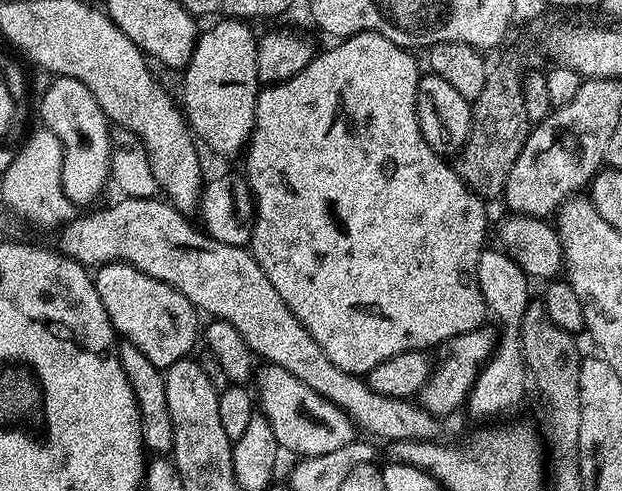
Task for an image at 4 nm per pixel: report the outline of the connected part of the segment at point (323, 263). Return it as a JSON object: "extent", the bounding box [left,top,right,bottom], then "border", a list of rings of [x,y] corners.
{"extent":[244,30,488,376],"border":[[[371,30],[343,37],[339,42],[342,42],[339,46],[334,46],[331,50],[324,51],[323,54],[322,51],[315,53],[314,59],[300,72],[296,72],[296,76],[292,76],[283,82],[263,85],[258,91],[254,130],[250,134],[249,143],[244,150],[244,159],[246,158],[244,177],[246,183],[250,185],[251,194],[254,195],[254,227],[252,228],[248,249],[254,255],[256,264],[260,264],[264,276],[268,276],[268,280],[272,280],[272,288],[276,288],[280,292],[280,300],[284,300],[288,304],[288,308],[296,316],[296,320],[300,320],[300,324],[310,333],[312,340],[316,340],[316,344],[320,344],[324,356],[328,356],[328,360],[332,360],[332,364],[336,364],[336,368],[340,368],[344,372],[365,376],[370,373],[372,368],[376,368],[376,364],[388,360],[388,356],[396,356],[400,352],[408,352],[409,350],[426,352],[431,349],[429,346],[438,348],[443,342],[449,341],[450,338],[460,336],[461,333],[472,332],[487,321],[488,309],[485,298],[481,294],[480,284],[477,282],[477,261],[480,260],[480,254],[488,242],[486,241],[485,206],[487,203],[462,182],[461,176],[457,174],[455,167],[443,155],[437,154],[426,143],[424,136],[420,132],[420,124],[418,123],[418,79],[420,77],[420,69],[418,70],[417,60],[410,55],[413,53],[407,47],[395,44],[392,38],[385,38]]]}

